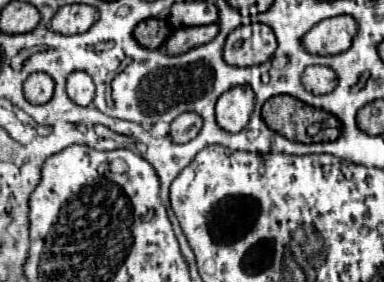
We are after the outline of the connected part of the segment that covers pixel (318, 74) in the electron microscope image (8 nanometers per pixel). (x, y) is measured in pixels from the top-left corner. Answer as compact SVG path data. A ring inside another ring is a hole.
M311 65L303 73L303 85L313 95L325 95L331 93L337 87L337 75L331 67L325 65Z

